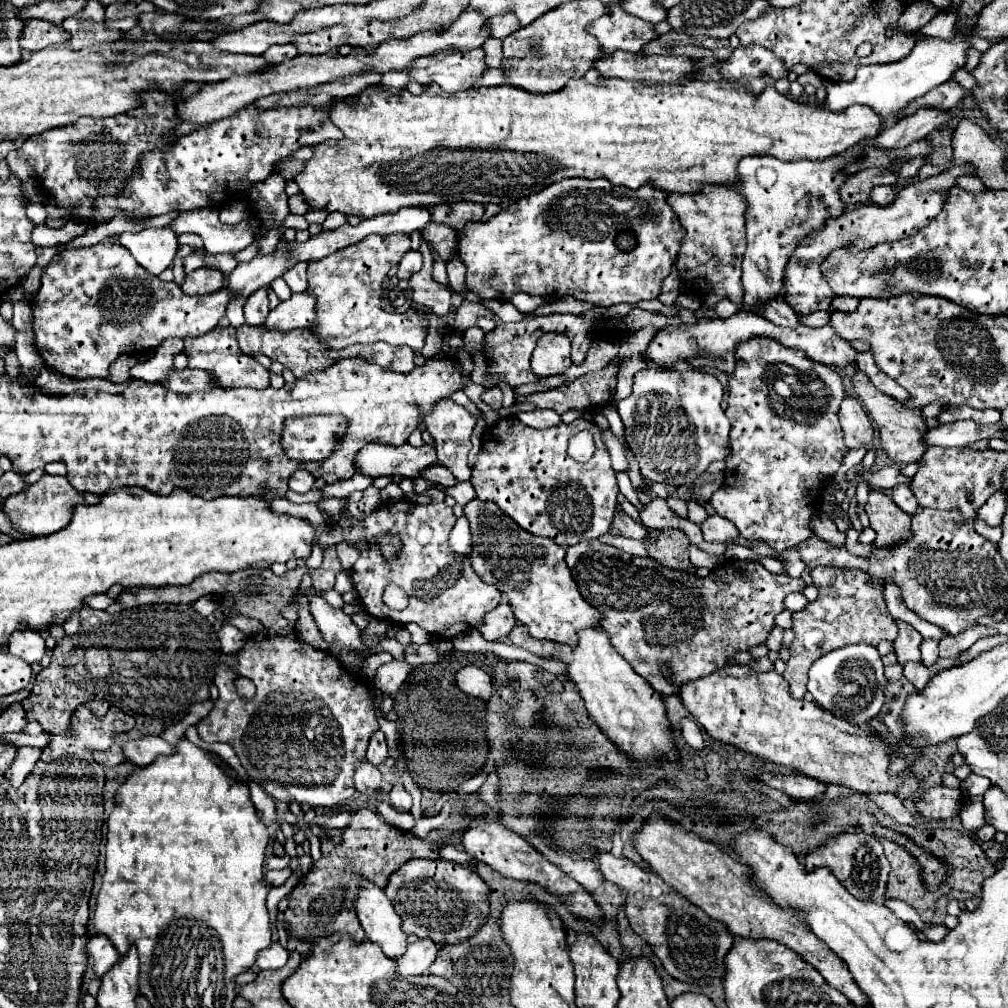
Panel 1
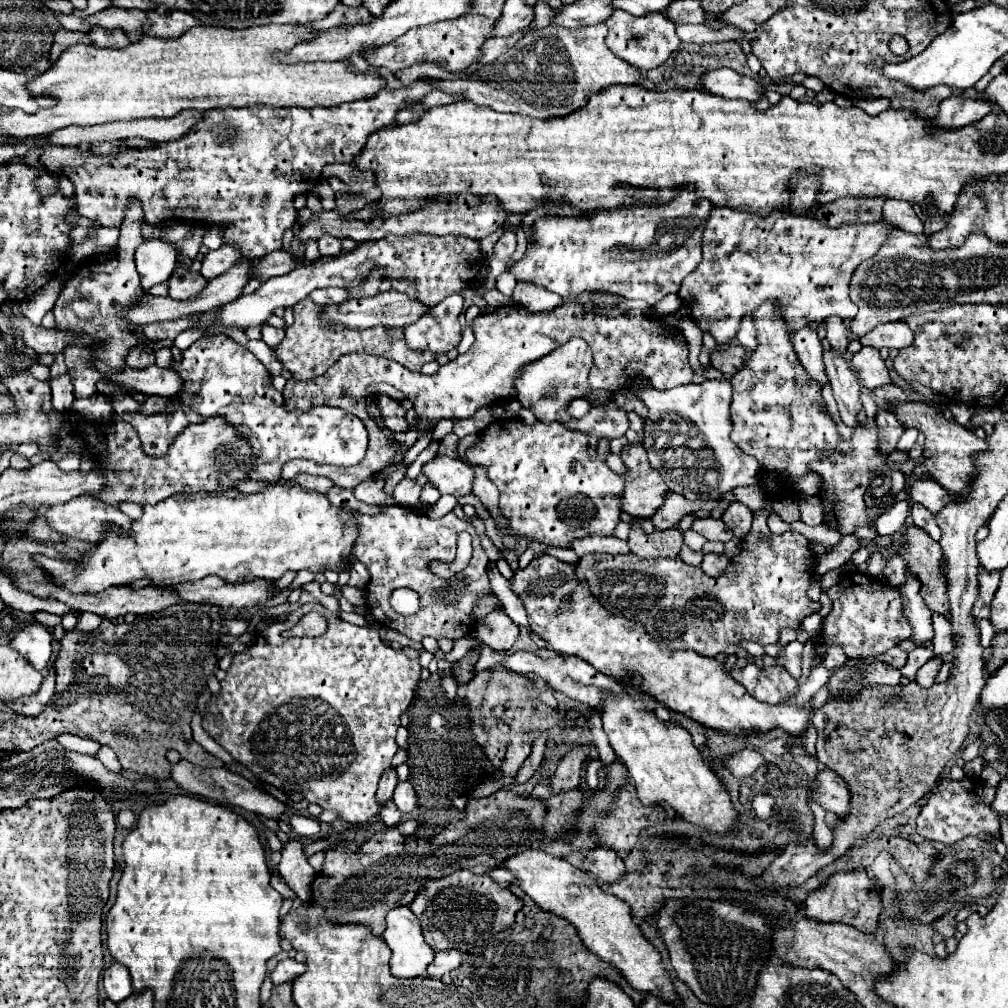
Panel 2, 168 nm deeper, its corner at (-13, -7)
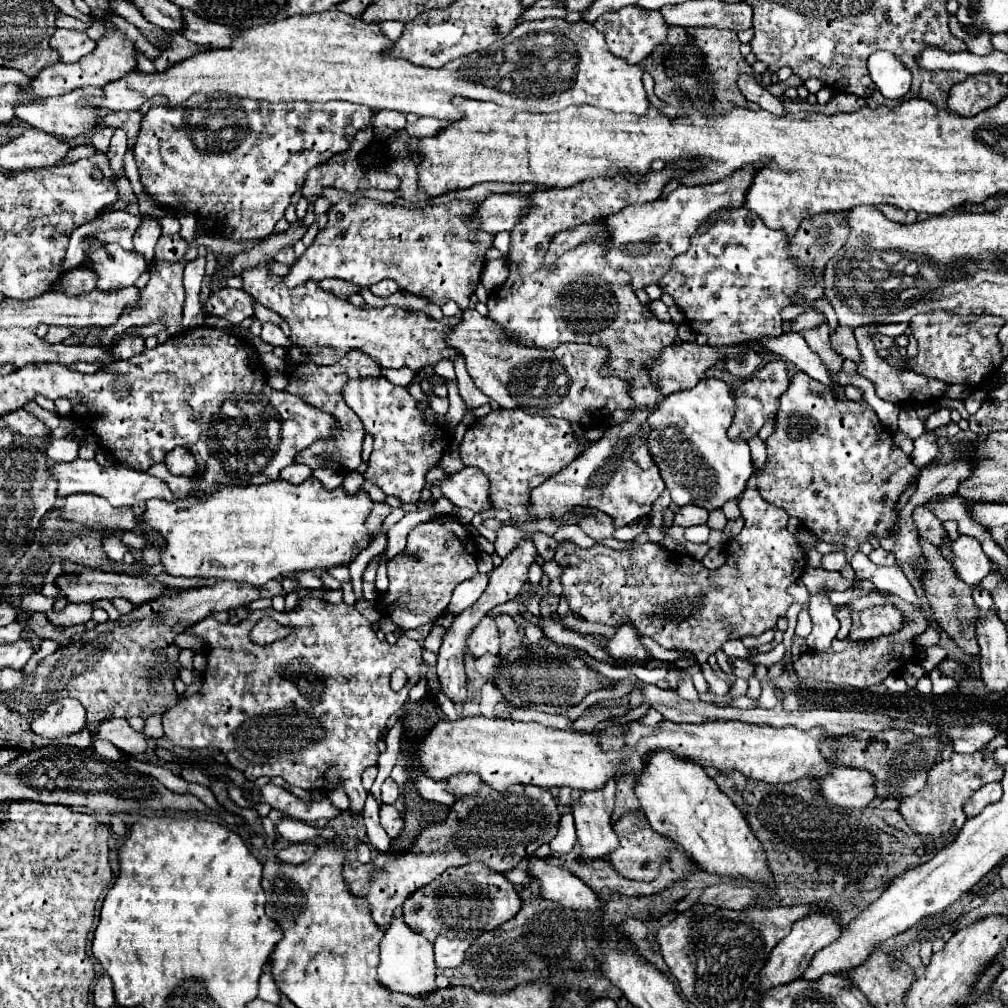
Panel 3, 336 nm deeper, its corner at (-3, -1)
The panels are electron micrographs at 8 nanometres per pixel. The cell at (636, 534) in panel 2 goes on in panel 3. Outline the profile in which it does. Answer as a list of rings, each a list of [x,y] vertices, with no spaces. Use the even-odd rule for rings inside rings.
[[[598,512],[596,516],[592,518],[584,518],[580,524],[578,524],[590,538],[594,538],[596,542],[602,542],[604,538],[614,538],[614,522],[610,522],[610,516],[604,514],[604,512]]]

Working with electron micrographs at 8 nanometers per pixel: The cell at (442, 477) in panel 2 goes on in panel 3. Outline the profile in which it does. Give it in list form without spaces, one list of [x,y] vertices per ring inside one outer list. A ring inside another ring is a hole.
[[[464,466],[456,474],[446,474],[440,480],[442,494],[456,506],[470,508],[474,512],[488,510],[488,478],[478,468]]]

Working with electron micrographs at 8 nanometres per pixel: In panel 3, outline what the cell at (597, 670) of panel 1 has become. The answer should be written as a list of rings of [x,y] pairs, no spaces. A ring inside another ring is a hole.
[[[656,750],[646,754],[644,758],[644,768],[640,770],[634,782],[634,794],[640,800],[640,810],[644,812],[644,816],[648,818],[650,826],[660,832],[670,836],[674,842],[678,842],[686,856],[692,858],[696,864],[700,864],[702,868],[716,872],[716,874],[726,874],[726,876],[744,876],[744,878],[752,878],[752,880],[762,880],[762,882],[772,882],[772,874],[766,866],[766,856],[764,850],[760,846],[760,842],[754,838],[746,818],[742,816],[742,812],[732,804],[732,800],[722,794],[722,790],[718,788],[718,784],[708,776],[708,772],[696,764],[690,762],[688,758],[678,758],[676,754],[670,754],[670,750]]]

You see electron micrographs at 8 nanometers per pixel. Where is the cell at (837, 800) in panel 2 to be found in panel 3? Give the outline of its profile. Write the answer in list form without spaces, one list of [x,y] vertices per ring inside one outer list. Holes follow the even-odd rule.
[[[836,766],[818,782],[820,782],[820,794],[832,806],[858,810],[866,808],[876,796],[874,776],[858,768]]]

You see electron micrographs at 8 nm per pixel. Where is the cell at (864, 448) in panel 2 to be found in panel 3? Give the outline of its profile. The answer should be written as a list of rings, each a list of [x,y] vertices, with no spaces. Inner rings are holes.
[[[796,372],[790,388],[780,398],[776,418],[776,430],[766,440],[768,464],[758,474],[760,496],[778,508],[784,508],[790,516],[800,518],[822,542],[832,542],[844,532],[858,540],[866,540],[870,534],[886,536],[896,524],[894,504],[908,488],[910,480],[918,476],[918,470],[910,464],[910,456],[894,444],[892,432],[882,426],[876,412],[866,404],[836,400],[828,386],[806,372]]]

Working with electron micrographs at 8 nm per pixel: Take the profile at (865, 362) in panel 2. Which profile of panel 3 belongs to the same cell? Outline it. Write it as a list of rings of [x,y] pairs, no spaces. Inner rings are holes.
[[[840,326],[834,334],[830,334],[830,338],[832,338],[832,346],[834,346],[834,350],[838,354],[842,354],[844,358],[848,358],[848,360],[852,360],[856,364],[862,360],[860,354],[858,354],[858,344],[854,342],[854,334],[852,334],[850,328]]]

